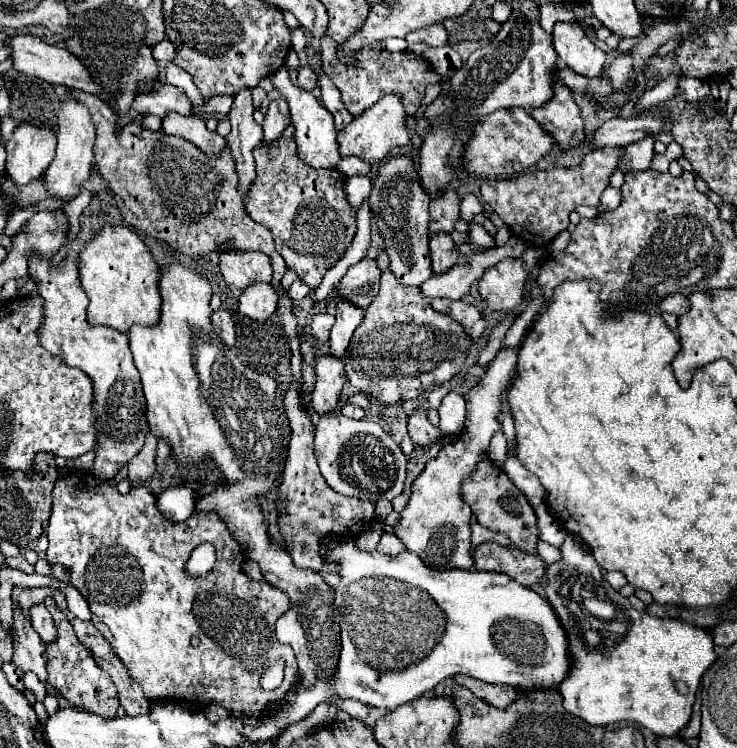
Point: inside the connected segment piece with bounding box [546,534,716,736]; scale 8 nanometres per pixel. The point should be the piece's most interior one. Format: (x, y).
(626, 665)

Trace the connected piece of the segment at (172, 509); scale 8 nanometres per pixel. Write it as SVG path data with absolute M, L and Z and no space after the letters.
M192 486L168 488L158 496L158 510L172 522L184 522L194 512L196 490Z

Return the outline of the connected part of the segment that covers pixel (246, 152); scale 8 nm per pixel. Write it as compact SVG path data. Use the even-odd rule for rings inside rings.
M244 88L234 96L234 106L228 114L232 122L232 130L226 136L230 154L236 164L238 174L238 190L244 198L250 194L250 186L256 180L256 164L252 150L262 142L262 126L252 118L254 106L250 90Z

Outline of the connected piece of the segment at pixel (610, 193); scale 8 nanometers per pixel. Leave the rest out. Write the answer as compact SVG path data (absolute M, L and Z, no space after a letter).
M608 186L608 188L602 192L600 204L606 204L606 210L614 210L614 206L620 204L620 190Z

